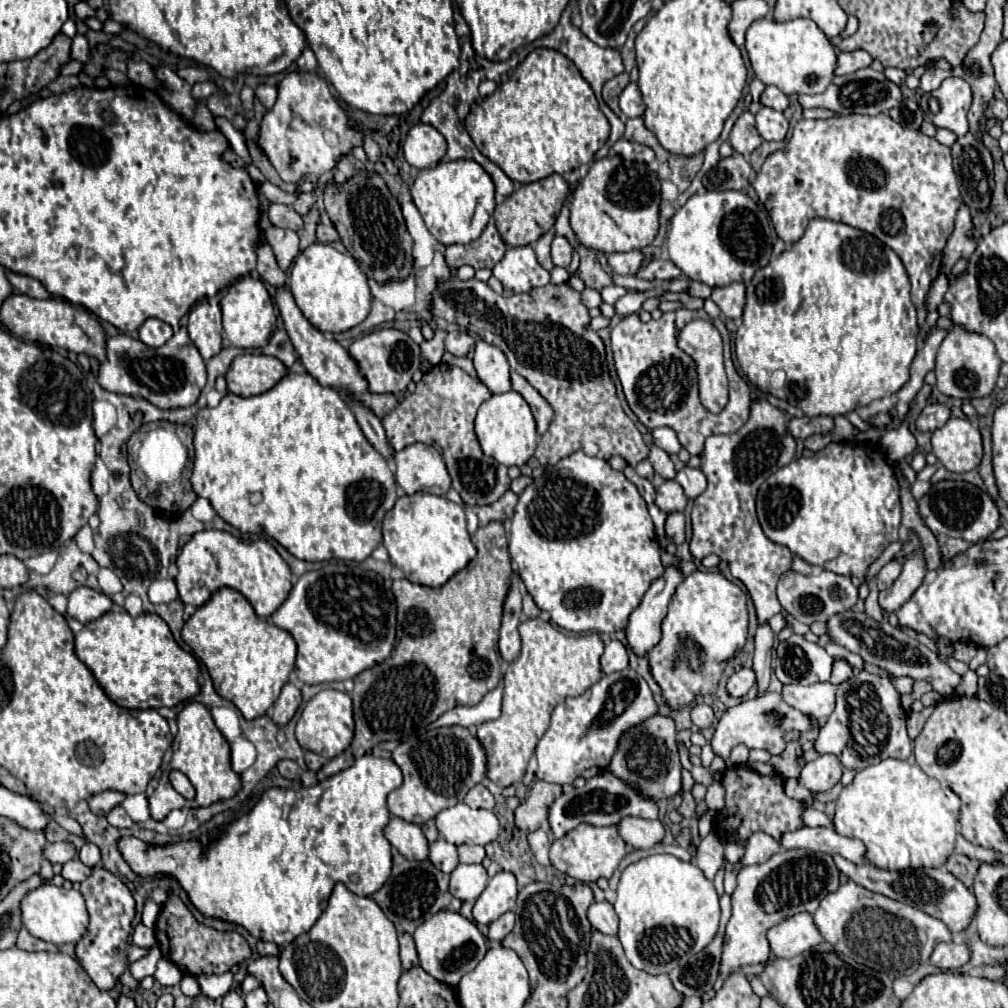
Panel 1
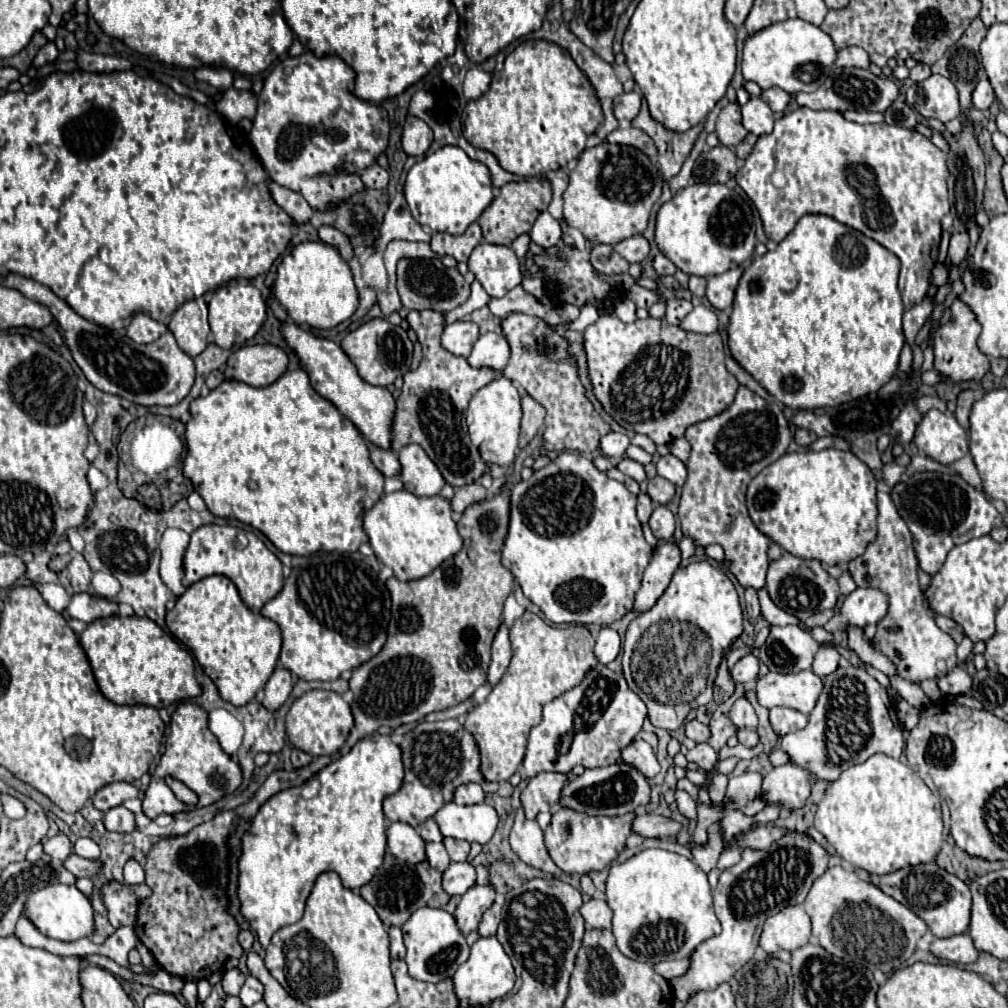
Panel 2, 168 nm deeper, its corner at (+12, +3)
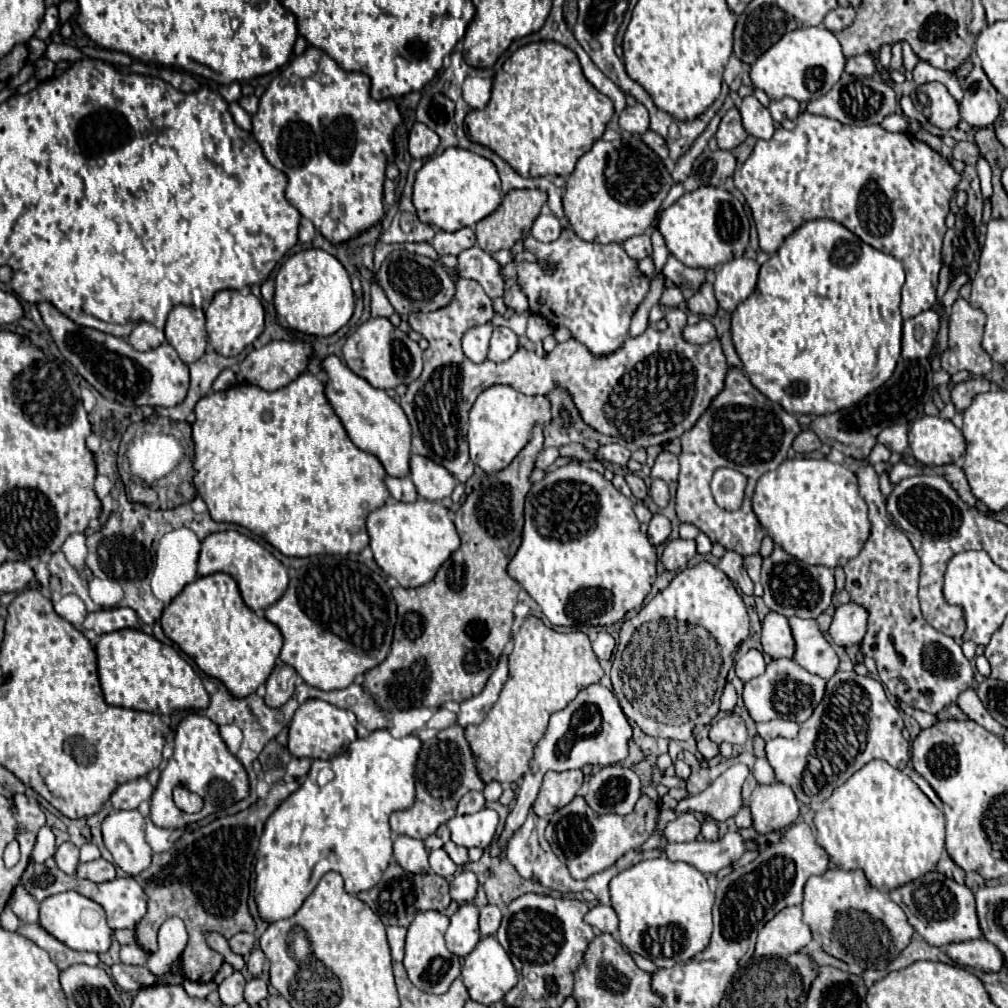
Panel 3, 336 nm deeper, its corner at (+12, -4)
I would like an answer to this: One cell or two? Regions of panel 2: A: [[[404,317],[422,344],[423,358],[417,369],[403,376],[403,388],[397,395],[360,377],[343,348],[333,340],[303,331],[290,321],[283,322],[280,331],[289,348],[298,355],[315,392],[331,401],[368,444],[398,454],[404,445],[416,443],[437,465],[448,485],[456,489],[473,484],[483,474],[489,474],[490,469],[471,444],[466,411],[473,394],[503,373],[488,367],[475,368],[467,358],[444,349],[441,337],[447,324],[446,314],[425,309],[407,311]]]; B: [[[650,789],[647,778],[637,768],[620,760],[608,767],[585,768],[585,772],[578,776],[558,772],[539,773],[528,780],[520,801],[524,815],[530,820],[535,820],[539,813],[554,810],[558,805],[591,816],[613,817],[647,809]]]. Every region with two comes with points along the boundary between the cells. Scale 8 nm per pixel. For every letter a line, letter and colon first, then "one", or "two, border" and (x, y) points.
A: two, border (395, 395), (395, 411), (391, 422), (392, 449)
B: two, border (571, 775), (559, 793), (559, 804)

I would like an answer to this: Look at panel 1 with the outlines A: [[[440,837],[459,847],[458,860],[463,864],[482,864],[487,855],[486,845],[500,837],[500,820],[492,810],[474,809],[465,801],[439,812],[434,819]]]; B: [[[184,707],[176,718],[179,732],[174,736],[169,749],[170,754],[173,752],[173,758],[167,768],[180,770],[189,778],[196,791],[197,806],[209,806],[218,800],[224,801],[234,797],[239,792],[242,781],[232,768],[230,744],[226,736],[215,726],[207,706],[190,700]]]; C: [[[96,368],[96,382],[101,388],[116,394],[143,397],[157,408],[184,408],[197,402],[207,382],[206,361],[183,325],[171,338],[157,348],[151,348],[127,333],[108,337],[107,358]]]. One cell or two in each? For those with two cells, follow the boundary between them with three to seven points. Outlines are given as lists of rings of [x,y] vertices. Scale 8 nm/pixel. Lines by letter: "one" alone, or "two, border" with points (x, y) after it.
A: two, border (457, 846), (461, 843), (468, 843), (480, 844), (485, 847)
B: one
C: one

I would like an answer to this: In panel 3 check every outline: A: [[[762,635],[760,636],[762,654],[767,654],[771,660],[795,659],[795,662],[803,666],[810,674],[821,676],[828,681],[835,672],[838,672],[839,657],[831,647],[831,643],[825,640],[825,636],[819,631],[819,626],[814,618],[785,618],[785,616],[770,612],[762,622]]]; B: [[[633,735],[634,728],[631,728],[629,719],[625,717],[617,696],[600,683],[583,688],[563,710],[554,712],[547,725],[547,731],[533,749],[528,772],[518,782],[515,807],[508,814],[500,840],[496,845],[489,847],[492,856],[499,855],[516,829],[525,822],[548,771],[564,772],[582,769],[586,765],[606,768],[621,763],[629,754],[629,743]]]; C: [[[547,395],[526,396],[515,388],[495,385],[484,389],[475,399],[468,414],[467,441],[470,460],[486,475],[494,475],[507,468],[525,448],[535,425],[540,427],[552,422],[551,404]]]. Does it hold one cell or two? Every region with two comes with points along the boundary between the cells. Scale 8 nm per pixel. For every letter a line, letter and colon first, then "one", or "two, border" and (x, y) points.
A: two, border (788, 619), (787, 623), (795, 644), (794, 658)
B: one
C: one

